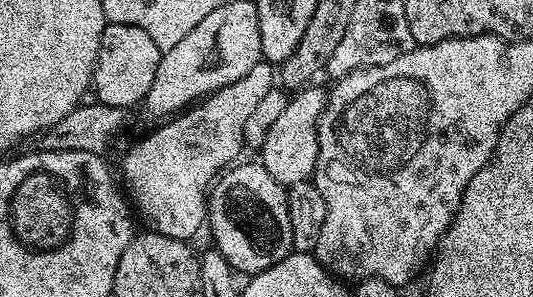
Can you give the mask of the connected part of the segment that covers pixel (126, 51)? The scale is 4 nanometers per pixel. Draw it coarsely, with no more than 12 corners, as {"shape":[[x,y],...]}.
{"shape":[[129,24],[103,29],[93,94],[110,106],[146,99],[160,50]]}

